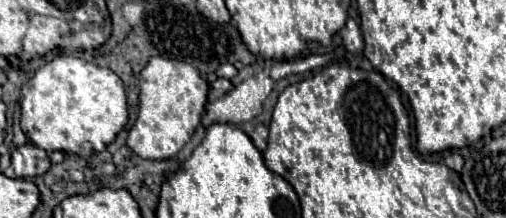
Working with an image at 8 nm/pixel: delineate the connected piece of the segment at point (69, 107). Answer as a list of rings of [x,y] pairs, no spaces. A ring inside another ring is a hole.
[[[66,54],[56,56],[52,62],[40,66],[36,74],[22,86],[20,108],[22,108],[20,126],[28,136],[28,140],[32,140],[38,148],[46,152],[60,150],[68,154],[78,154],[82,158],[106,150],[108,144],[128,122],[128,104],[126,104],[126,92],[122,80],[108,68],[100,68],[82,58],[74,58]]]

